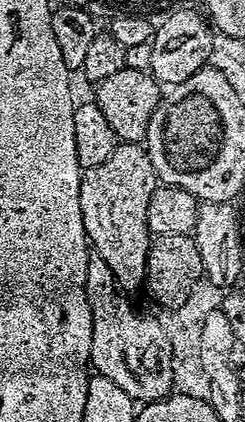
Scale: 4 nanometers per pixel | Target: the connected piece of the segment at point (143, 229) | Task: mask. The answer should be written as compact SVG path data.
M119 142L115 150L104 160L97 164L97 168L83 170L81 180L81 216L85 224L85 232L90 249L109 264L113 276L117 280L119 289L124 292L132 292L147 280L147 261L149 260L149 248L151 247L152 232L147 223L149 200L157 185L155 169L149 160L146 149L137 142Z

